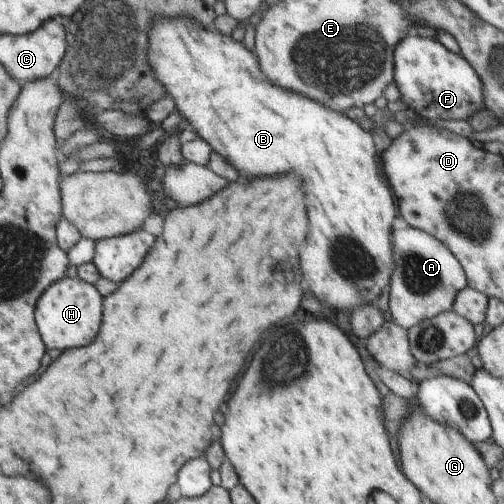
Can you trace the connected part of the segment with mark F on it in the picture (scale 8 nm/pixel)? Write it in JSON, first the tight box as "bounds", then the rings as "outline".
{"bounds":[393,34,486,120],"outline":[[[408,34],[402,38],[393,53],[394,82],[400,90],[400,99],[409,110],[422,119],[433,120],[464,120],[470,118],[476,112],[486,113],[484,104],[484,90],[478,74],[474,68],[460,54],[454,54],[433,38],[422,38],[416,34]]]}

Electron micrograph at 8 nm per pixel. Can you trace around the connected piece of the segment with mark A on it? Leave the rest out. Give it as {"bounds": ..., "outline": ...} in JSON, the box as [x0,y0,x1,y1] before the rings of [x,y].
{"bounds":[389,218,468,332],"outline":[[[402,218],[392,224],[392,241],[394,268],[389,284],[389,310],[393,322],[407,332],[440,312],[451,311],[458,292],[467,288],[468,282],[460,262],[442,242],[409,226]]]}

